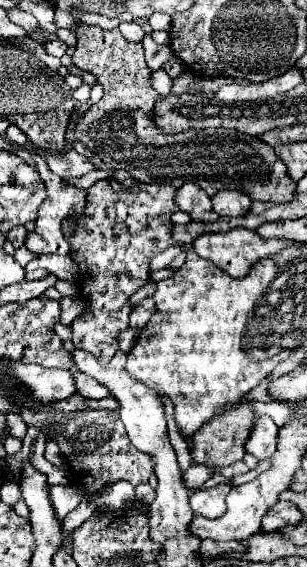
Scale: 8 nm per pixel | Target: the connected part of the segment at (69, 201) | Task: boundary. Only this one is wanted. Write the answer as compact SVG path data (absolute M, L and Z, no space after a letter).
M34 156L34 164L36 164L36 170L38 170L40 178L46 184L48 198L40 204L38 218L34 222L34 230L28 232L24 246L30 252L38 254L38 256L42 256L42 254L68 254L70 252L70 244L66 242L66 238L62 234L62 220L68 216L70 210L74 210L74 216L78 216L84 210L84 206L86 206L86 190L80 190L80 188L74 188L74 186L64 184L60 176L56 176L56 174L50 172L50 168L46 166L46 162L44 162L42 156Z

